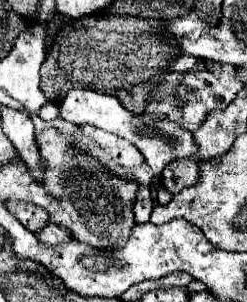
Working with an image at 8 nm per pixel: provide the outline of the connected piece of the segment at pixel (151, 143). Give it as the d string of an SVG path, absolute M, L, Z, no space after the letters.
M74 87L68 91L66 99L60 103L60 117L66 119L68 123L74 125L94 125L100 127L108 133L114 133L126 141L130 141L148 161L148 165L152 167L154 175L162 175L164 167L170 165L176 159L190 159L196 157L198 153L198 143L194 139L194 133L184 129L182 125L166 119L166 117L150 117L146 119L144 115L136 115L128 109L124 109L124 105L112 97L112 95L104 95L104 93L96 93L90 89L80 89Z

